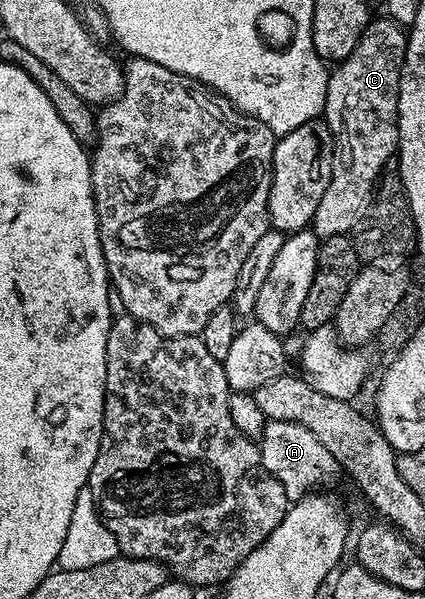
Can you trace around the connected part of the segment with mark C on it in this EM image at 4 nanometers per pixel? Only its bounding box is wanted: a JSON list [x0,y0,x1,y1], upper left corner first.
[311,18,408,238]

